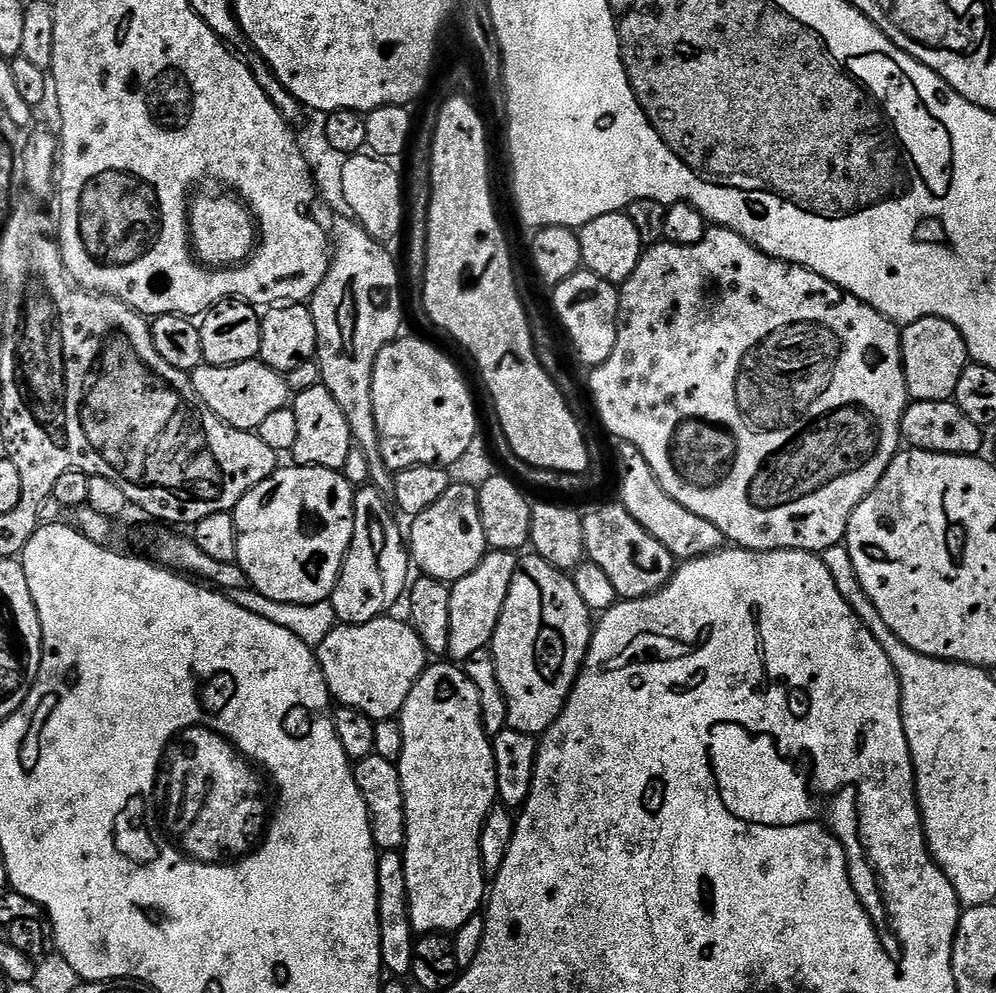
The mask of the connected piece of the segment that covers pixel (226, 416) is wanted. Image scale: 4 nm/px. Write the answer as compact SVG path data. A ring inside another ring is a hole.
M259 359L247 360L229 368L203 363L190 375L196 399L231 428L243 432L259 430L268 415L274 414L274 410L282 410L290 400L287 379Z

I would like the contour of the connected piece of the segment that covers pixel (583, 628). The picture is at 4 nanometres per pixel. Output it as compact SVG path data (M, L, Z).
M524 555L516 561L514 582L510 582L510 594L506 594L506 606L502 606L502 618L490 647L498 666L498 682L508 703L508 727L515 732L539 737L562 714L564 704L576 685L576 677L580 674L592 641L594 616L588 611L586 602L582 602L578 590L574 590L571 575L550 566L550 562L541 556Z

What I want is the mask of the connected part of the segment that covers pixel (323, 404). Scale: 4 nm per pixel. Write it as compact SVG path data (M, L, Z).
M315 384L310 386L310 390L295 393L290 406L294 410L294 418L298 418L298 439L290 453L291 463L301 468L325 468L335 472L344 469L347 455L354 445L350 422L346 422L346 414L342 414L338 402L334 402L334 394L330 394L323 384Z

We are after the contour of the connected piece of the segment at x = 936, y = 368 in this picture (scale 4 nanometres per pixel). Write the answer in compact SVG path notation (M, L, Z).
M927 316L918 322L903 325L900 334L900 353L909 397L913 401L942 402L952 400L958 390L958 378L970 362L968 347L958 330L949 320Z

